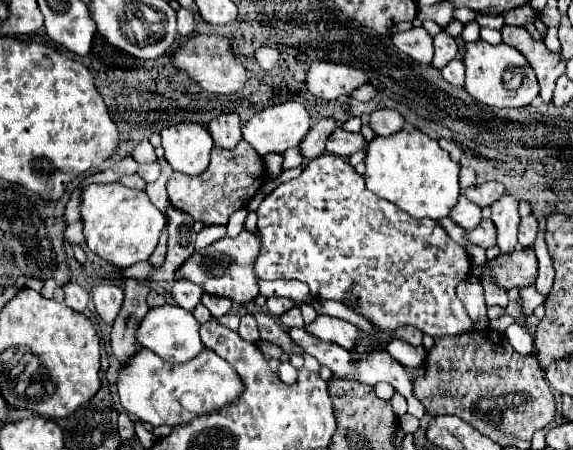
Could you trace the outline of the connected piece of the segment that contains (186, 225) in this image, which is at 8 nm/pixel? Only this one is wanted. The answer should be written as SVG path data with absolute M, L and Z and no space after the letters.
M168 208L168 252L164 258L164 264L160 268L154 268L150 262L138 262L126 270L120 272L122 278L140 278L140 280L174 280L174 272L178 266L194 252L196 232L194 232L194 218L182 210Z

